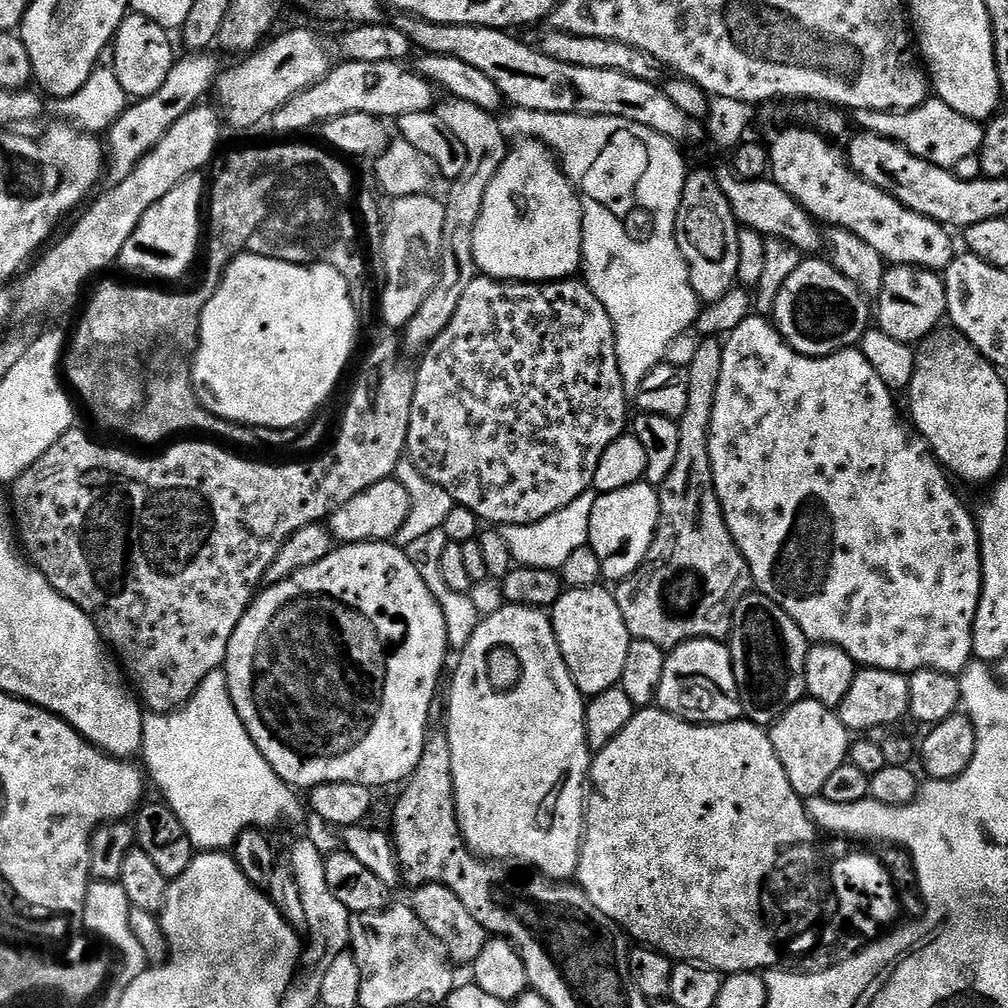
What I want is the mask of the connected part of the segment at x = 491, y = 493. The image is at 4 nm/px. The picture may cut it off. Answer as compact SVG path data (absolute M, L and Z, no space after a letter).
M478 274L474 282L470 282L470 287L462 293L462 302L458 302L458 310L454 310L450 326L446 326L446 330L438 334L436 341L428 345L422 359L424 361L421 362L420 368L415 369L416 389L414 402L410 406L407 459L411 460L414 466L418 466L418 470L426 474L430 482L449 492L457 505L466 510L474 510L474 514L485 525L542 522L542 518L550 518L550 514L570 506L570 502L574 502L578 494L593 487L595 471L606 448L618 437L625 435L626 425L630 420L630 398L622 386L622 374L618 370L614 326L610 322L610 314L606 314L606 306L598 302L598 298L583 279L529 282L496 280L492 276Z

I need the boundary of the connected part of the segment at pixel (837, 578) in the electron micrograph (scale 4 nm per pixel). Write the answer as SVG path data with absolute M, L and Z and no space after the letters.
M759 314L749 315L734 331L729 332L723 341L723 346L722 378L718 378L718 398L714 398L714 418L712 419L712 429L708 435L710 462L712 463L712 473L714 474L714 486L718 494L718 502L722 506L722 514L726 518L726 526L730 530L738 550L744 555L746 562L750 566L753 585L763 592L765 596L768 596L774 602L778 602L778 606L782 606L782 610L786 610L786 614L790 614L790 618L794 618L794 622L798 622L798 626L804 632L804 635L808 637L809 641L838 646L842 650L846 650L846 654L850 654L850 658L856 661L857 665L866 668L877 668L878 670L890 670L891 672L903 672L905 674L921 672L930 668L959 677L964 669L969 667L974 660L972 651L974 646L974 638L972 637L974 634L974 618L978 614L978 602L980 601L980 591L984 581L982 558L980 557L980 530L976 526L976 516L964 509L964 504L960 501L959 494L952 489L951 482L953 483L953 481L946 475L944 465L936 459L936 453L933 452L932 447L924 441L923 436L919 432L909 427L906 420L906 425L904 425L904 420L900 417L899 410L896 409L897 397L892 389L886 386L886 382L882 382L882 378L878 378L878 373L874 371L874 366L870 366L870 362L866 362L866 358L861 354L859 347L844 348L840 352L831 352L828 356L803 356L801 352L794 351L784 341L784 337L776 331L775 327Z

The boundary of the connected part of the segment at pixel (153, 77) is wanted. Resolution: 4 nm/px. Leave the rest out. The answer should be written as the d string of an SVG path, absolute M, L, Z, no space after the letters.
M141 12L128 14L118 26L116 35L110 45L110 65L116 72L118 82L129 98L145 100L154 94L166 82L173 64L176 63L177 53L172 53L172 40L169 29L159 20L151 20Z

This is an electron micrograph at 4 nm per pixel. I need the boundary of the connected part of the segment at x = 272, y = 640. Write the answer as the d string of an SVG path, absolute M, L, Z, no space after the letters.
M369 542L337 547L329 556L322 558L322 562L314 562L314 566L306 566L306 570L298 570L298 574L265 587L253 599L242 622L238 622L230 638L228 658L222 665L222 671L228 675L230 698L234 702L234 710L238 710L238 718L242 718L254 746L258 746L280 780L296 790L311 790L319 784L330 782L358 782L367 788L379 790L387 784L403 785L418 766L424 741L430 735L428 715L432 712L436 687L440 684L444 659L448 655L448 631L442 606L438 606L434 594L430 594L426 582L422 582L422 574L414 570L414 562L410 562L407 551L397 548L392 542Z

